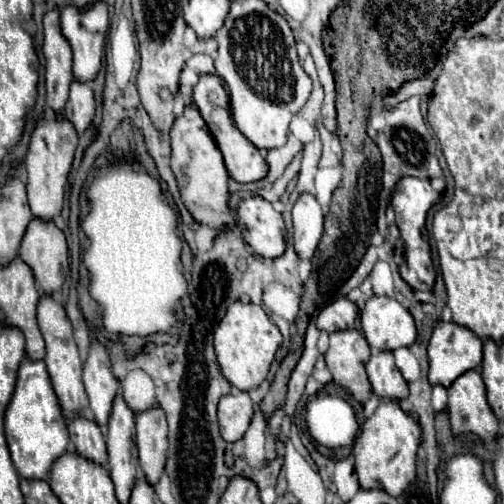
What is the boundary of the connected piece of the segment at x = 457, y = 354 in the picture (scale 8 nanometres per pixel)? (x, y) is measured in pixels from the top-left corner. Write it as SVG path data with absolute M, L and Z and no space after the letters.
M439 323L429 341L429 383L449 387L465 371L477 369L483 359L483 343L469 329L455 323Z

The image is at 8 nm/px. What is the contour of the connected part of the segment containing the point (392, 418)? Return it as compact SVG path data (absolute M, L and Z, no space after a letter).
M385 399L373 417L369 417L363 427L359 437L355 439L353 445L353 455L355 455L355 471L359 475L359 483L365 489L383 489L391 493L393 497L399 497L409 483L415 479L417 469L417 447L421 443L421 425L417 419L413 419L409 413L405 413L397 401Z

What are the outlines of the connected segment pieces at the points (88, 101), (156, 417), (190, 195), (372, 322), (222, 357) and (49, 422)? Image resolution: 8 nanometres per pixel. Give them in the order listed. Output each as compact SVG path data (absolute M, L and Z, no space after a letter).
M77 81L71 83L71 95L63 115L73 123L77 133L83 133L91 127L91 121L95 117L95 99L89 85L79 85Z
M147 409L137 417L139 467L149 485L157 485L167 459L167 421L163 409Z
M191 103L185 107L183 115L175 119L170 130L171 169L177 177L181 199L187 207L187 211L193 215L195 221L211 225L215 229L223 229L235 223L233 213L227 207L229 189L227 189L227 169L223 165L223 155L219 147L213 141L213 135L207 129L207 123L203 121L199 109Z
M373 295L363 311L363 333L373 349L395 351L409 347L417 339L413 315L393 297Z
M241 301L231 303L225 317L215 329L215 353L221 371L227 377L227 381L241 391L249 391L257 387L261 381L265 381L279 345L281 345L281 331L277 329L275 323L271 323L261 305L255 303L241 303Z
M23 361L17 385L5 411L5 437L15 469L23 479L47 479L55 459L67 453L69 431L43 361Z

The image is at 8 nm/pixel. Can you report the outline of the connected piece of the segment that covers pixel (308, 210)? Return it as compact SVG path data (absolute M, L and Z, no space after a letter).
M301 193L293 205L293 231L299 257L313 257L315 245L323 235L323 211L311 193Z

